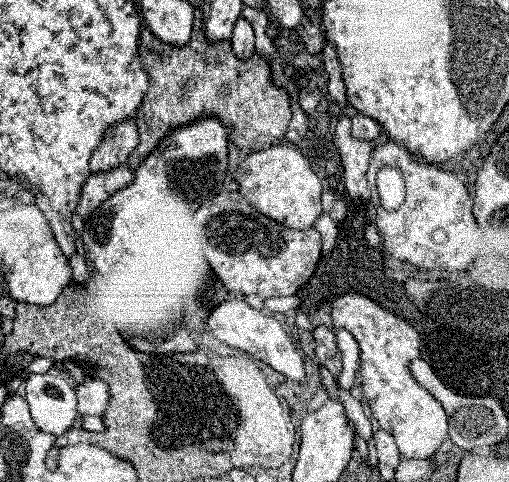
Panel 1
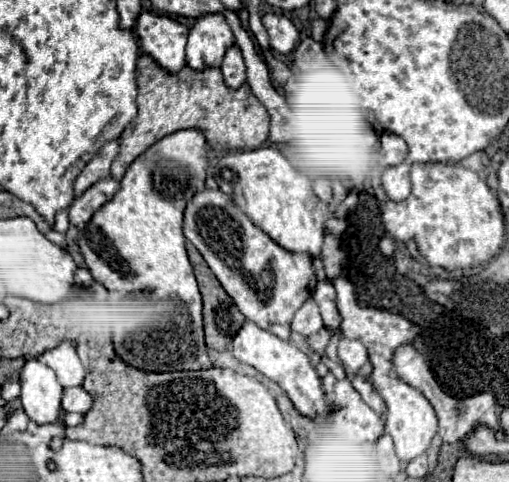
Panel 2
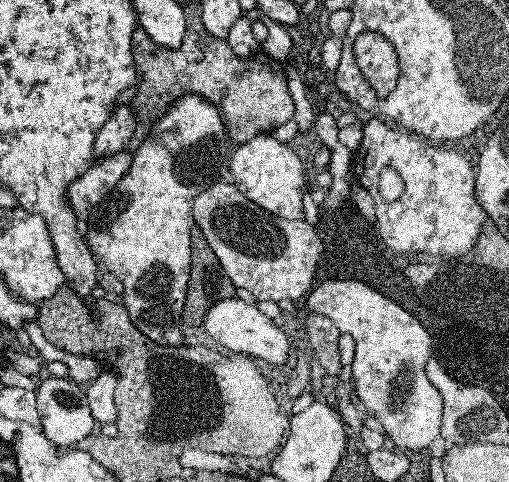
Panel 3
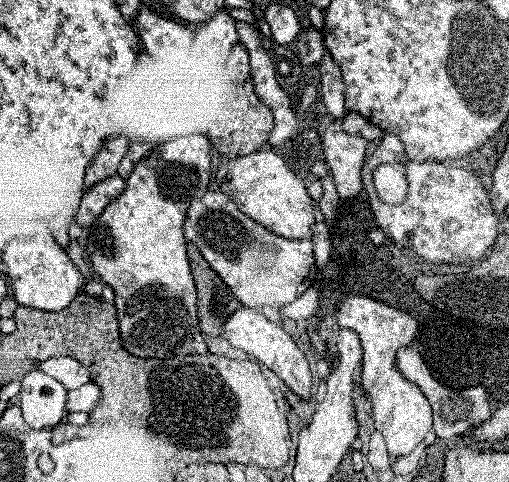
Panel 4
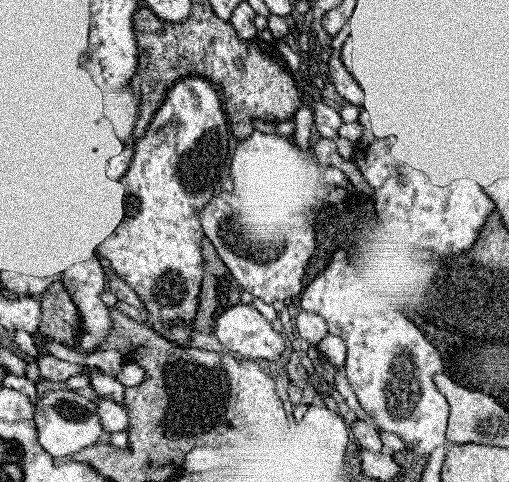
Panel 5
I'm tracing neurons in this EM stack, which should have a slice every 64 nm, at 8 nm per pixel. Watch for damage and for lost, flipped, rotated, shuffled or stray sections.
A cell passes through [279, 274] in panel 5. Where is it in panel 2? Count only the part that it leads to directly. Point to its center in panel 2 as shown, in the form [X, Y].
[266, 284]

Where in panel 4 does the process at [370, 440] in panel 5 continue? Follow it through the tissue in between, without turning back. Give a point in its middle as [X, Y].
[378, 455]

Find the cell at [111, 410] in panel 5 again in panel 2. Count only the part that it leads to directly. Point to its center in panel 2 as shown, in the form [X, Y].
[73, 400]

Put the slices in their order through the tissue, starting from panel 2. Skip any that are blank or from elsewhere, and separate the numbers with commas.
2, 4, 1, 3, 5

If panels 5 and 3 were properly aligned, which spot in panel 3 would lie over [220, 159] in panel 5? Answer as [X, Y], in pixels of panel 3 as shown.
[220, 153]

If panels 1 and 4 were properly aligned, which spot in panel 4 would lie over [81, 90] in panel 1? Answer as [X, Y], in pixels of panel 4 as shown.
[77, 92]

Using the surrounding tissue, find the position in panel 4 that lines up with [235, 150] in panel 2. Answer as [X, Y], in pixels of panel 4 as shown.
[235, 156]

